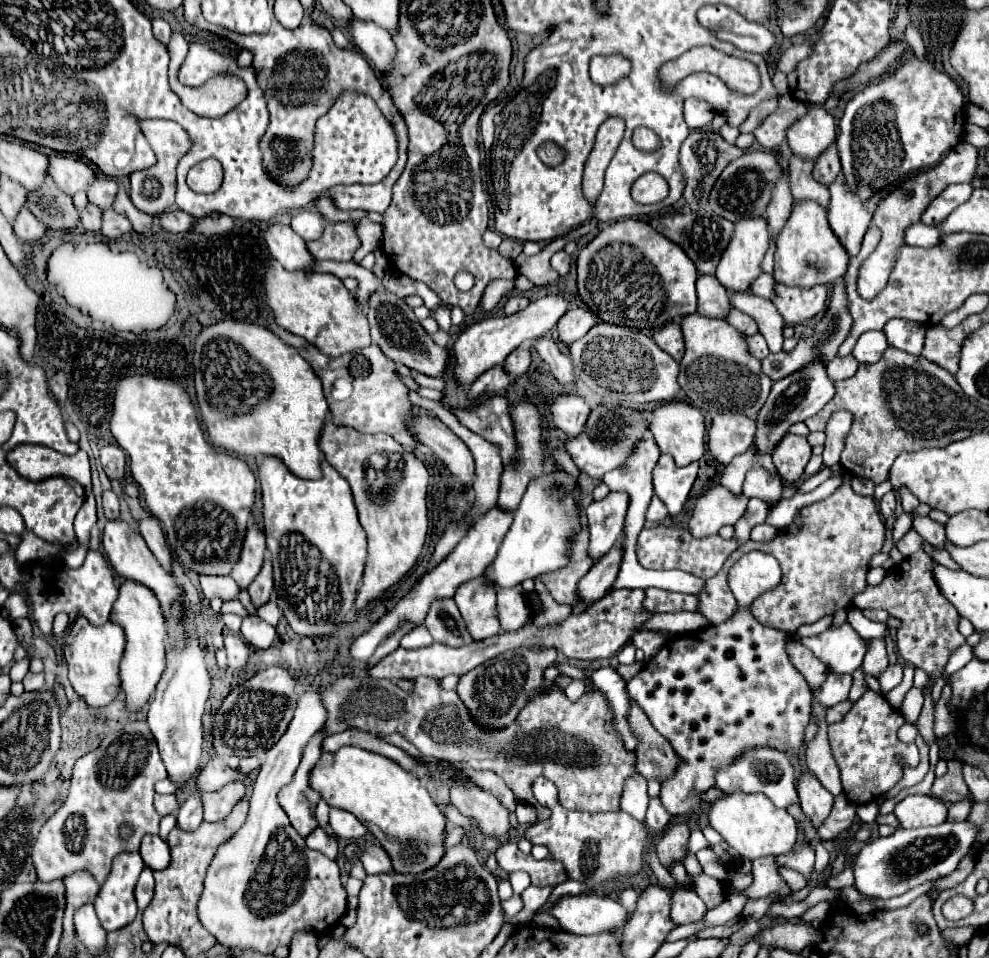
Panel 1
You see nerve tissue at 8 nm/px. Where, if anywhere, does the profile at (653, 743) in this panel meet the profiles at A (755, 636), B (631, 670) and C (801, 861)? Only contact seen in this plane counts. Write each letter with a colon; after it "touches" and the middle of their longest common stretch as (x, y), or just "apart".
A: touches (660, 735)
B: apart
C: apart

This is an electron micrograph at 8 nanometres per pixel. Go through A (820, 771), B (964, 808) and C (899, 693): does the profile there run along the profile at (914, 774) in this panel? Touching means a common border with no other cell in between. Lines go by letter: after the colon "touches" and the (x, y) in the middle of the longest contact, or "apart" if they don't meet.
A: apart
B: apart
C: apart

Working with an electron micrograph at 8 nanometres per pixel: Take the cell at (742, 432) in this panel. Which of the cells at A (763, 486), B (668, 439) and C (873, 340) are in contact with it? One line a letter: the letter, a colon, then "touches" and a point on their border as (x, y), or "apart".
A: apart
B: touches (705, 441)
C: apart

